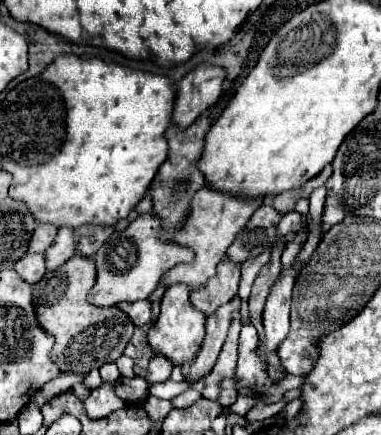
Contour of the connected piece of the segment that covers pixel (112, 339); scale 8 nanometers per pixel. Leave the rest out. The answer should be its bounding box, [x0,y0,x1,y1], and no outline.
[34,255,134,375]

